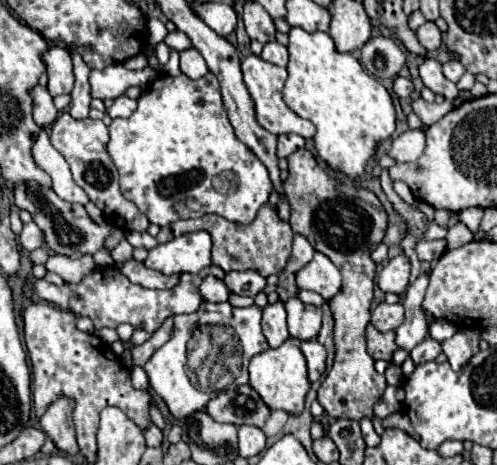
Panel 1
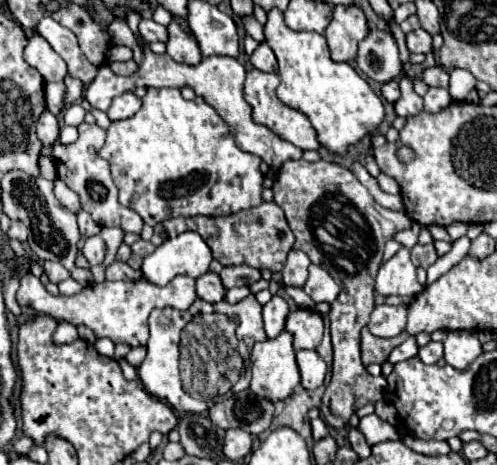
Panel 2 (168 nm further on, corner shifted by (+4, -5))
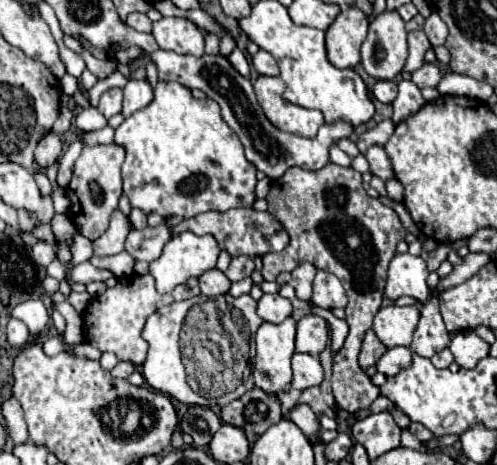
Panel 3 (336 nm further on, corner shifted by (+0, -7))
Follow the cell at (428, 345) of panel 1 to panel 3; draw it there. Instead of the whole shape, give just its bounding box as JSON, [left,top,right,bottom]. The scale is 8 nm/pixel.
[430,347,454,369]

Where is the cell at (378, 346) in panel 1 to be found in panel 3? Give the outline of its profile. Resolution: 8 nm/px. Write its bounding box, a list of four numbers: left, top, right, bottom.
[358,329,386,369]

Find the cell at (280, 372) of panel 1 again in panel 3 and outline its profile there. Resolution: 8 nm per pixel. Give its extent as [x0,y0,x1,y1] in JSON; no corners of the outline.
[252,317,296,395]

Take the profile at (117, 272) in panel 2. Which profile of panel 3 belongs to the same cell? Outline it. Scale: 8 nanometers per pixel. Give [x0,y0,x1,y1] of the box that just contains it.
[68,261,116,285]

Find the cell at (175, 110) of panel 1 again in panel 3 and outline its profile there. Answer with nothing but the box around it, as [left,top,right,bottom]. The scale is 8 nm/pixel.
[114,83,258,219]

